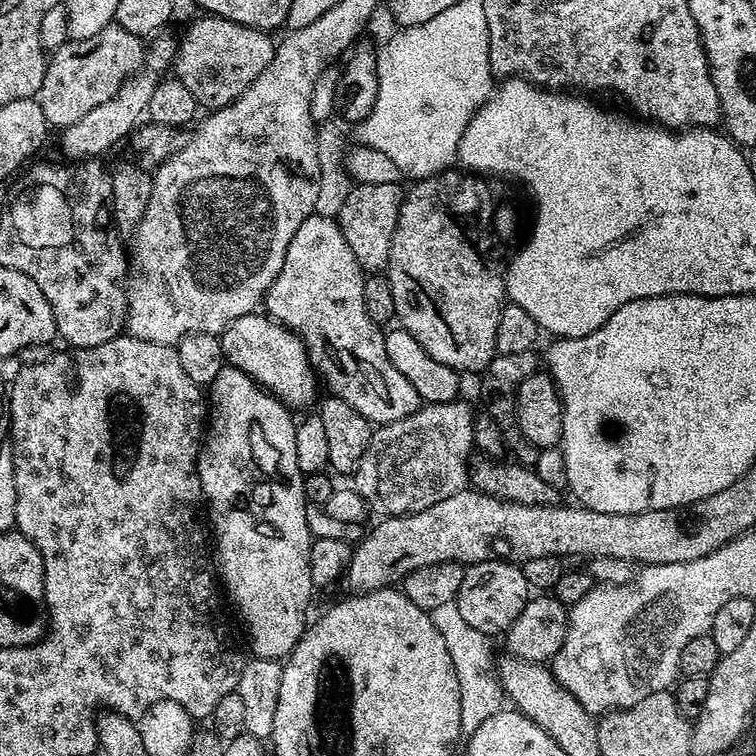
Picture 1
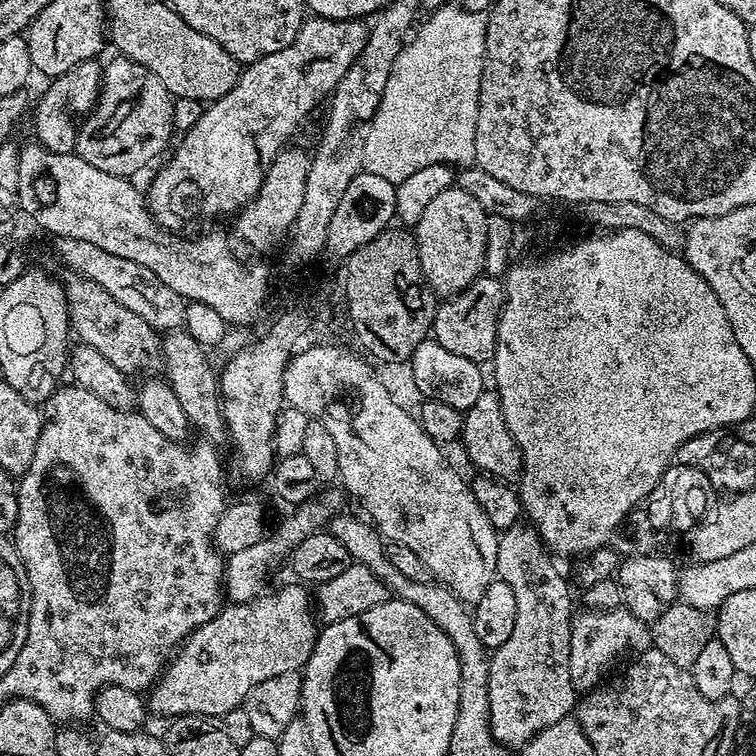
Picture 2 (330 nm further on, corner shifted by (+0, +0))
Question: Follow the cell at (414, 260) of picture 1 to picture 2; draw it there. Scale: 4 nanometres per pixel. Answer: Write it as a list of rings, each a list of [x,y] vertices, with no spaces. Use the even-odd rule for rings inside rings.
[[[455,186],[442,190],[442,194],[422,210],[422,218],[414,226],[414,235],[424,282],[437,297],[456,295],[485,271],[488,217],[477,199]]]

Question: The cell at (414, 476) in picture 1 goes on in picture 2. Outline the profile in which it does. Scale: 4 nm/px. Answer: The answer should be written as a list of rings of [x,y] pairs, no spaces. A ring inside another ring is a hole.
[[[343,491],[324,492],[312,497],[311,500],[295,505],[291,509],[292,512],[276,530],[272,529],[262,537],[256,544],[243,548],[238,552],[231,554],[225,561],[224,589],[227,599],[231,603],[244,603],[255,599],[264,591],[266,576],[276,569],[282,562],[291,555],[295,546],[302,542],[303,538],[308,538],[310,534],[321,531],[331,521],[332,517],[341,511],[340,508],[346,501]]]

